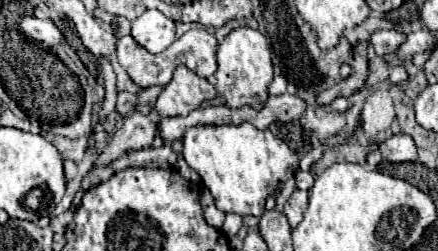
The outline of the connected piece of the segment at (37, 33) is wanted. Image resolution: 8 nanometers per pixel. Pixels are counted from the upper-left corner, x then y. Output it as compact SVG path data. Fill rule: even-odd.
M27 16L21 22L21 30L31 36L33 40L41 42L45 48L51 48L61 42L61 30L51 22L51 20L41 20L35 16Z

